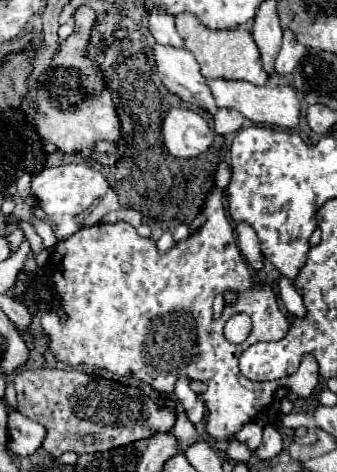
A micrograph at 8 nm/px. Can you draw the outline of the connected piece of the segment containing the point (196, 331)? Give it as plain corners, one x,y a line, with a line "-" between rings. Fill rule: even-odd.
214,188
210,192
202,212
206,216
206,222
186,240
170,248
166,254
158,252
156,242
152,238
140,238
134,226
126,222
84,226
70,238
58,242
46,264
54,284
56,308
50,308
48,312
44,312
44,316
40,318
40,328
42,328
42,334
48,338
48,350
54,354
54,358
72,368
90,366
90,368
112,372
118,378
136,378
164,396
172,394
174,382
182,374
186,374
186,378
192,382
194,380
206,382
208,386
206,432
212,440
224,440
224,438
230,438
234,432
238,432
244,424
254,422
262,412
266,412
278,388
288,386
300,398
308,398
314,392
318,380
314,378
296,380
294,376
290,380
252,382
240,374
238,370
240,354
256,342
282,340
286,336
286,330
290,330
290,322
288,322
288,316
280,310
276,292
272,290
272,286
266,282
262,284
254,282
252,272
248,270
248,264
244,262
236,246
232,224
224,212
220,188
-
226,290
234,290
238,298
232,304
224,306
224,312
220,318
214,318
212,302
216,294
224,294
-
58,310
66,314
66,320
58,316
-
238,312
248,312
248,316
252,318
252,332
246,342
230,344
224,338
222,328
226,320

